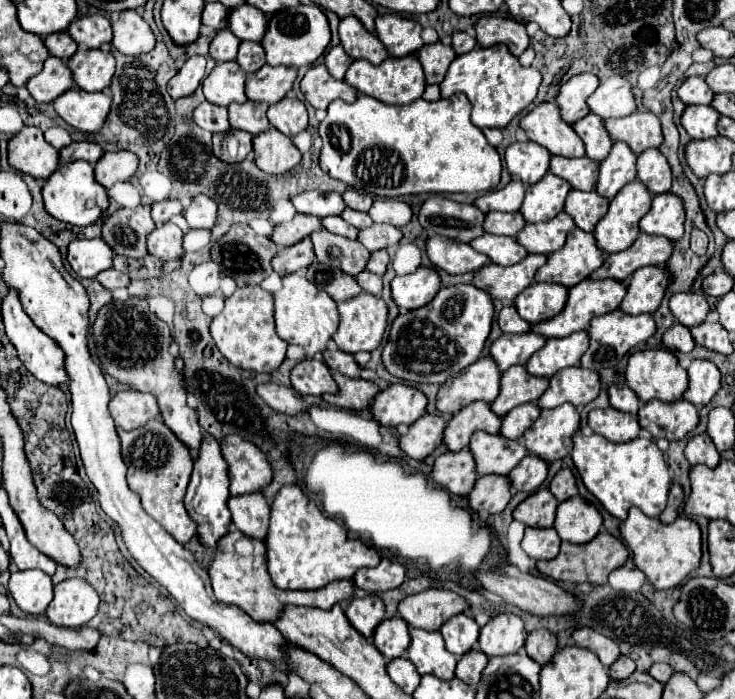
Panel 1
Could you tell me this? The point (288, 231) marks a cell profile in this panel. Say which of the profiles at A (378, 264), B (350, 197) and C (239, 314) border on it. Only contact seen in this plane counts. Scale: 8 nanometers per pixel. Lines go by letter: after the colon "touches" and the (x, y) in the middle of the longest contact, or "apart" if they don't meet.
A: apart
B: apart
C: apart

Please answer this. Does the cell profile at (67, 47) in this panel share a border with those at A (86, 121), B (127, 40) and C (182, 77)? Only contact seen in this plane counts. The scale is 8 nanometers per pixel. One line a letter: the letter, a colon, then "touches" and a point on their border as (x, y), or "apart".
A: apart
B: apart
C: apart

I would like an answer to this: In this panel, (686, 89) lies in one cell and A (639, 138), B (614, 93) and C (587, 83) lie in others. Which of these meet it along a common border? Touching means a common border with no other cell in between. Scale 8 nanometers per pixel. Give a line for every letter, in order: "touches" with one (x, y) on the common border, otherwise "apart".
A: apart
B: apart
C: apart

